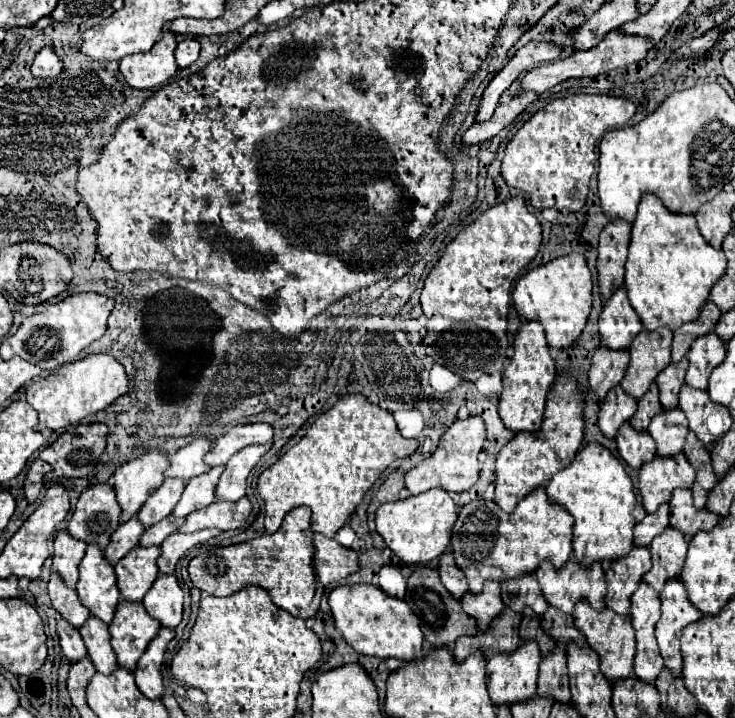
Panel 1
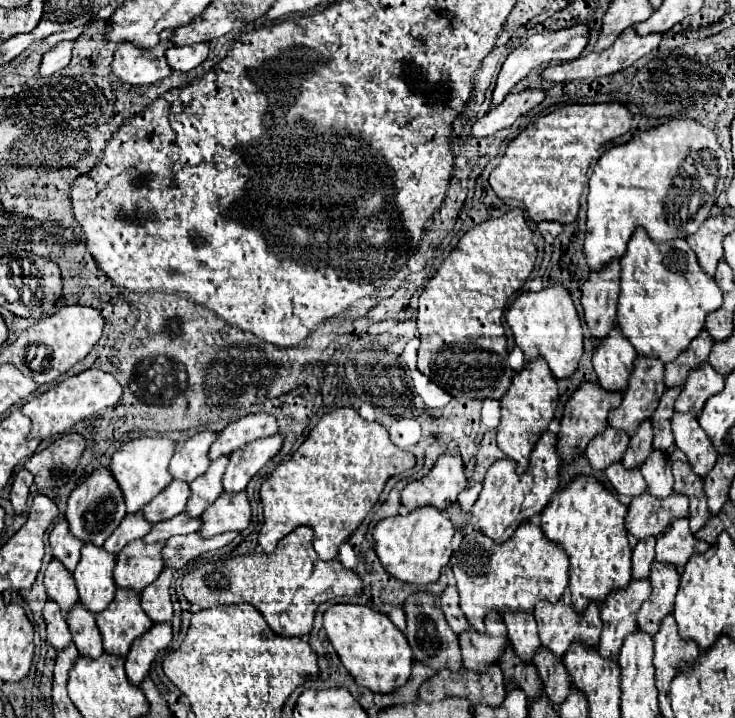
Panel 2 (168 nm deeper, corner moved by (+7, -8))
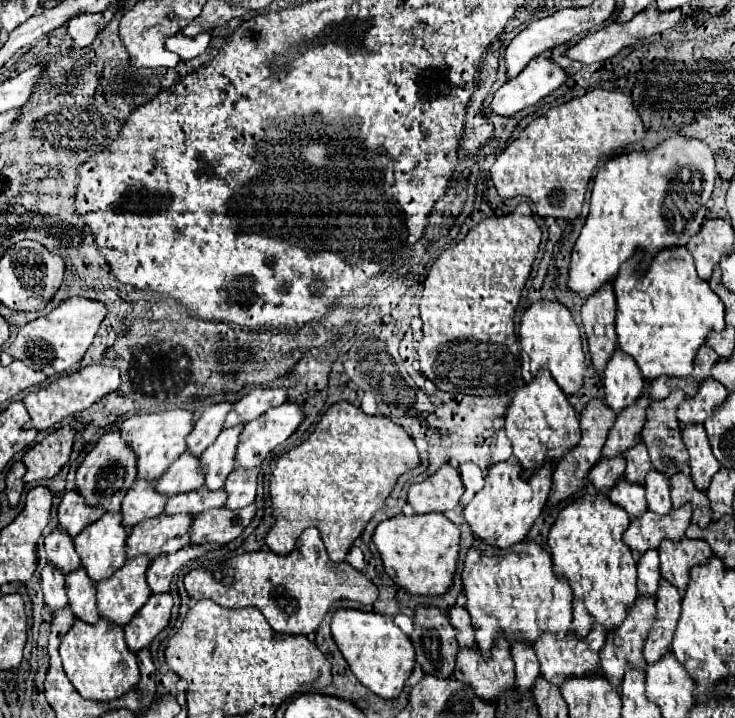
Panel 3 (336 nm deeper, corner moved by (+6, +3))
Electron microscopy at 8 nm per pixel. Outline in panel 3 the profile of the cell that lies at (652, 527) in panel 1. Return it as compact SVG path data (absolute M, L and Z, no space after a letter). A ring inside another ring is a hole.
M649 550L641 556L641 562L637 566L637 586L639 586L639 596L655 596L657 586L661 580L659 574L659 554L657 550Z

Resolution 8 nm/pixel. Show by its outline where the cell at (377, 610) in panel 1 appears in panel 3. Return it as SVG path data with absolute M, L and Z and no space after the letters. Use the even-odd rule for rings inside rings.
M337 610L333 614L331 632L351 672L363 686L383 700L395 700L401 694L405 680L415 668L415 652L411 640L395 626L389 616L361 610Z

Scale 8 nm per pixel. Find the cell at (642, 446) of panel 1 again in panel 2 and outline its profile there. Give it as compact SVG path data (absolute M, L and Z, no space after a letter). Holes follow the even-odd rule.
M622 461L612 463L612 467L608 467L608 471L606 471L606 477L610 479L612 487L624 497L636 497L646 491L646 483L644 483L644 477L640 475L640 469L628 471L622 465Z

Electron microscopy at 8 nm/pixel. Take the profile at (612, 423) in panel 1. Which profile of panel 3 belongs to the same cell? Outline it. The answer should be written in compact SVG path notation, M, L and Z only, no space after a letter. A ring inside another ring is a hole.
M615 458L615 460L601 460L601 464L597 464L591 472L589 472L589 480L593 482L593 486L597 488L599 494L607 494L609 488L613 488L613 484L617 484L617 480L623 476L625 472L625 458Z

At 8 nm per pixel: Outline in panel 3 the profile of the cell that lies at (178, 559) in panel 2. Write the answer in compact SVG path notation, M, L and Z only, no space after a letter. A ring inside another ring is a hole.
M245 506L237 512L229 512L229 508L213 508L209 512L201 512L201 516L195 516L191 524L191 542L193 544L205 544L205 542L219 542L227 544L235 540L253 520L257 512L257 506Z

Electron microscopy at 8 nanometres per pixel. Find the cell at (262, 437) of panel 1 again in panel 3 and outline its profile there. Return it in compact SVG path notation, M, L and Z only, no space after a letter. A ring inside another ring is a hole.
M255 388L249 390L243 398L239 398L233 404L233 410L229 412L225 420L225 428L231 428L235 424L247 424L255 418L259 418L265 410L273 406L281 406L287 400L285 388Z

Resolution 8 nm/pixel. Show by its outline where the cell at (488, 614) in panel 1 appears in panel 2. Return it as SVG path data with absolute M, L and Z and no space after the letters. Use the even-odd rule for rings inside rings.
M496 611L492 615L486 615L486 631L476 633L476 629L468 629L460 635L460 647L462 647L462 661L466 669L472 671L484 671L484 667L496 663L502 657L502 651L508 643L506 637L506 625Z

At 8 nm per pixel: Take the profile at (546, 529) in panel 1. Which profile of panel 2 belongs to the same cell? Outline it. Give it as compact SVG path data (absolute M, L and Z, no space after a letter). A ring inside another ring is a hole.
M530 519L504 543L496 543L474 527L468 527L448 565L456 575L460 607L476 631L484 631L484 617L488 611L532 611L540 599L560 599L568 585L568 555L564 555L564 549L556 547L556 543L548 543L544 531Z

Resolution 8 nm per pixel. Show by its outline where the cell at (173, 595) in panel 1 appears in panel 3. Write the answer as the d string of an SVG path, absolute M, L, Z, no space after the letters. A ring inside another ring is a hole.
M191 544L191 546L185 546L173 554L165 554L165 556L157 556L149 570L147 570L147 582L151 586L151 592L169 592L169 584L171 584L171 578L175 574L177 568L181 568L185 562L189 560L195 560L195 558L201 558L205 552L209 550L217 550L221 548L221 544Z

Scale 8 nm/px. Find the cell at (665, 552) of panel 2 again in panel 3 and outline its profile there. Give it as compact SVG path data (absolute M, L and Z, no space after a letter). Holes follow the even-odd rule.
M683 538L681 542L665 540L659 548L661 576L675 588L685 590L689 584L689 568L705 564L709 556L711 548L709 544L705 544L705 540L689 540L689 538Z

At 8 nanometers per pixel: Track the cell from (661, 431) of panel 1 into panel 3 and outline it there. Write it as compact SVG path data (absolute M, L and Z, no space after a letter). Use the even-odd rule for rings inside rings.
M651 470L647 474L647 482L645 482L645 492L647 492L647 504L649 508L663 516L671 512L671 498L669 498L669 480L659 472Z

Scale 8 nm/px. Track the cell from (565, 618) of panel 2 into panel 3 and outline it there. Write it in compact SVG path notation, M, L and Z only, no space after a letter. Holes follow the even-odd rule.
M593 628L585 640L579 640L575 634L567 634L563 640L557 640L551 632L545 632L537 642L535 642L535 654L541 664L541 674L545 680L561 688L561 684L569 676L597 676L599 674L599 650L603 648L607 640L607 634L603 628Z

